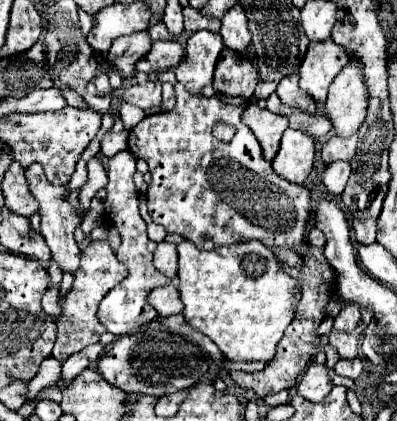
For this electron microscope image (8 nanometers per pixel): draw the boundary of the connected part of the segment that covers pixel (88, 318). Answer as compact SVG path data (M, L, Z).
M90 242L90 246L86 248L86 252L82 252L82 256L80 256L80 268L74 274L74 282L72 282L70 292L64 298L60 298L62 314L60 316L54 316L56 328L58 328L56 344L60 344L60 342L76 342L76 344L70 344L68 348L66 346L56 346L52 350L52 356L56 354L56 358L60 362L64 362L68 358L66 354L74 354L78 350L84 350L92 342L98 342L100 340L100 336L106 332L106 328L96 318L98 304L126 276L128 276L126 266L120 264L120 260L116 258L116 254L114 254L114 250L110 248L108 242Z

